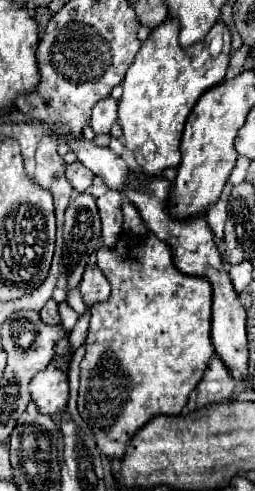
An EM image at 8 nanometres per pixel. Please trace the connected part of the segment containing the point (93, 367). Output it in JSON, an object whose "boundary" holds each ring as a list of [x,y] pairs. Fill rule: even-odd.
{"boundary":[[[156,236],[128,242],[126,250],[126,258],[122,258],[116,248],[110,250],[102,246],[98,250],[98,268],[106,274],[112,294],[106,302],[90,308],[92,322],[86,338],[86,354],[80,362],[78,412],[86,424],[94,424],[96,444],[110,460],[122,460],[128,440],[154,416],[180,414],[190,392],[202,380],[208,360],[214,356],[210,342],[212,288],[208,280],[186,276],[170,264],[170,246]]]}

